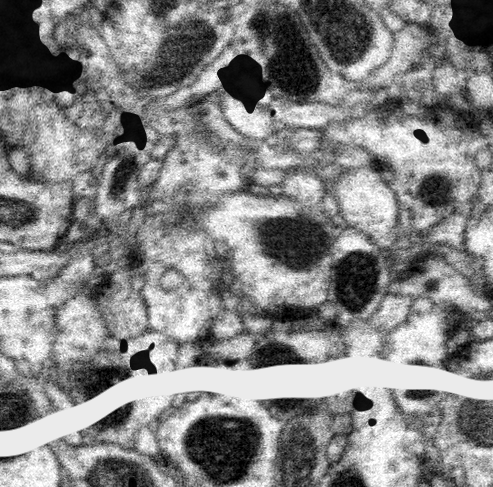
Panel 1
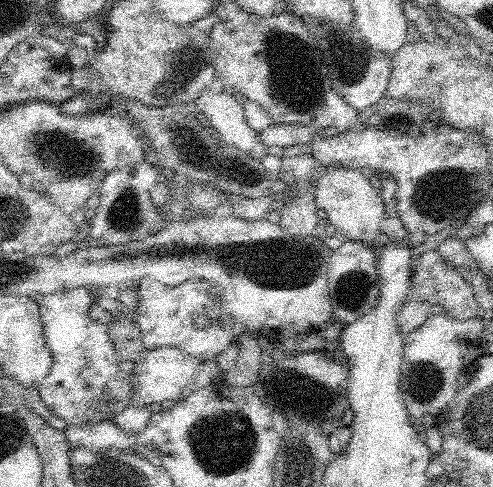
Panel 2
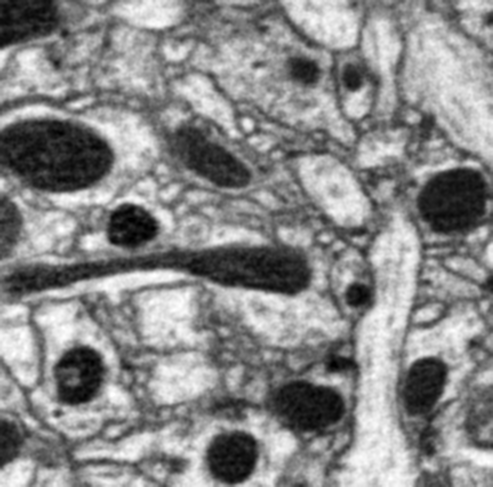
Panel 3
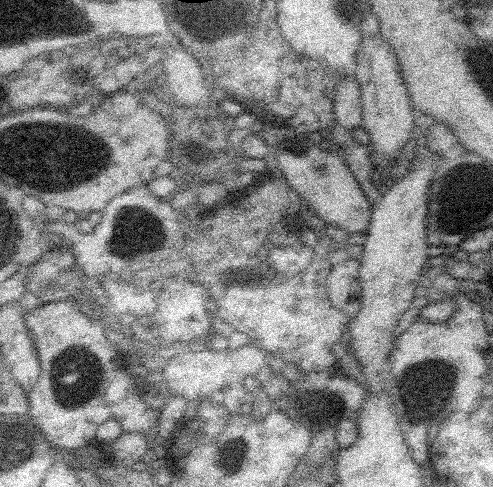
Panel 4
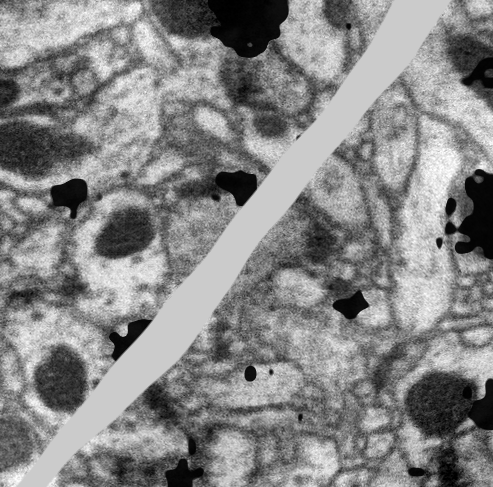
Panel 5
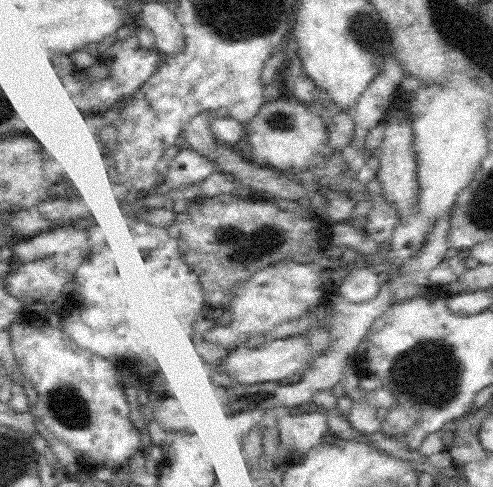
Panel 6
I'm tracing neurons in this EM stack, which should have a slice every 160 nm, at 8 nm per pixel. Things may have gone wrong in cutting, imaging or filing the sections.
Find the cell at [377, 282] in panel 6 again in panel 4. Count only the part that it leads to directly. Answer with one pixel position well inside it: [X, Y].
[343, 288]

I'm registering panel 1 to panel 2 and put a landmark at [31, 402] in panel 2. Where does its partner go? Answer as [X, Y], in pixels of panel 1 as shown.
[36, 385]

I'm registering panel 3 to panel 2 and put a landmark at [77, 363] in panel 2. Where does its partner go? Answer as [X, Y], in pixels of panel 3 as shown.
[75, 367]

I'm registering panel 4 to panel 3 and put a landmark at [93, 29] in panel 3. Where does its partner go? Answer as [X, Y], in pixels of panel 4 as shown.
[97, 30]

